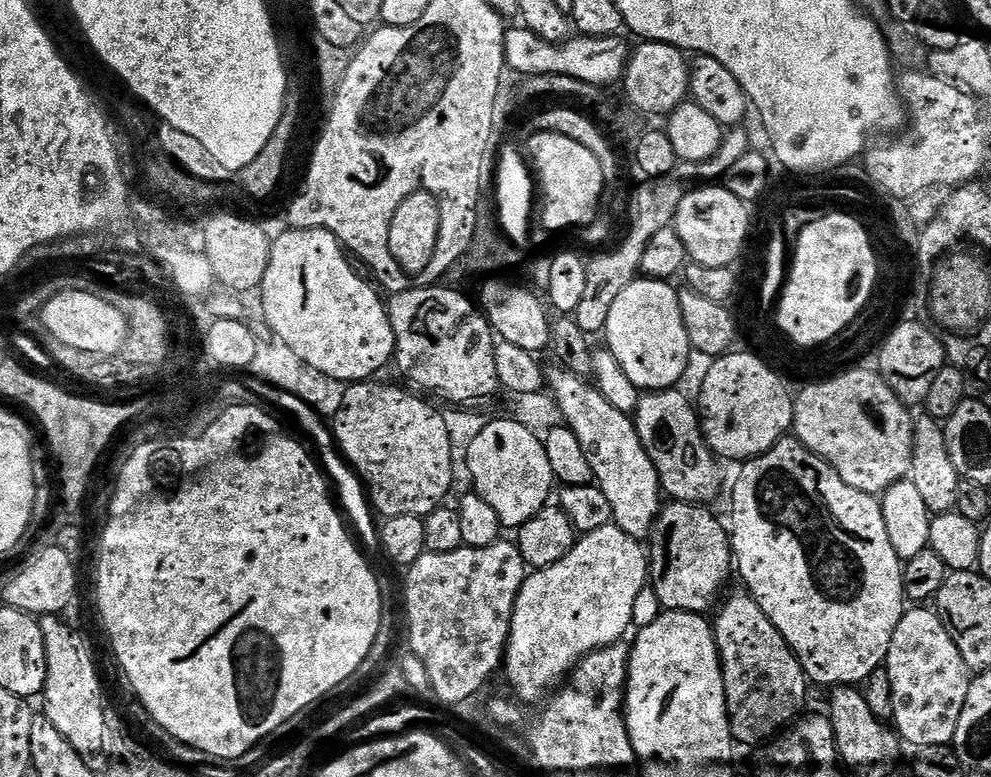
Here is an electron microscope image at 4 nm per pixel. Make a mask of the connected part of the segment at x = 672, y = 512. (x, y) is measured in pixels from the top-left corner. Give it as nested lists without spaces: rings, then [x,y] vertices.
[[[674,500],[665,503],[656,516],[650,537],[650,586],[654,594],[658,594],[658,602],[662,602],[664,609],[669,612],[711,613],[717,607],[728,579],[734,576],[732,541],[728,538],[725,521],[720,521],[712,510],[703,504]]]

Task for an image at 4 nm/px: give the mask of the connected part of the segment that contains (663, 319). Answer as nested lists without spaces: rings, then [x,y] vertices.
[[[638,278],[630,286],[626,286],[622,294],[618,294],[614,306],[610,306],[610,318],[606,318],[606,326],[602,333],[603,339],[608,339],[605,340],[606,346],[622,366],[626,378],[640,389],[641,393],[665,392],[667,388],[676,388],[688,368],[688,359],[693,359],[694,356],[690,338],[686,338],[686,326],[682,322],[680,292],[672,287],[667,280]]]

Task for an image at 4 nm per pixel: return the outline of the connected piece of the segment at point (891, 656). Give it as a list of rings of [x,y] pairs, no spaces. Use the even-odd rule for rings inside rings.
[[[912,606],[905,611],[898,622],[898,630],[894,630],[894,638],[890,642],[886,667],[890,674],[890,690],[894,693],[894,714],[891,723],[905,745],[913,744],[913,749],[930,746],[951,745],[954,734],[958,730],[958,718],[962,718],[962,706],[966,706],[966,694],[970,690],[972,680],[962,654],[958,654],[958,646],[954,646],[954,638],[946,630],[936,613],[930,613],[919,606]]]

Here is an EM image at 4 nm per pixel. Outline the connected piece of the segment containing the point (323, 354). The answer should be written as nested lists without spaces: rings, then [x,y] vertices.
[[[289,227],[287,231],[288,232],[282,233],[280,237],[275,237],[275,239],[272,240],[270,262],[266,266],[266,274],[260,283],[262,301],[265,306],[266,322],[268,323],[268,328],[271,330],[273,337],[275,337],[277,341],[285,343],[306,366],[314,367],[332,380],[340,380],[343,382],[371,381],[373,377],[375,377],[372,375],[374,375],[375,372],[382,371],[387,364],[391,365],[396,355],[394,330],[390,326],[390,318],[388,317],[388,309],[385,301],[383,299],[380,301],[381,293],[377,291],[371,283],[368,285],[367,282],[352,269],[353,261],[350,259],[349,253],[346,251],[344,245],[340,243],[339,238],[334,234],[330,234],[324,228]]]

